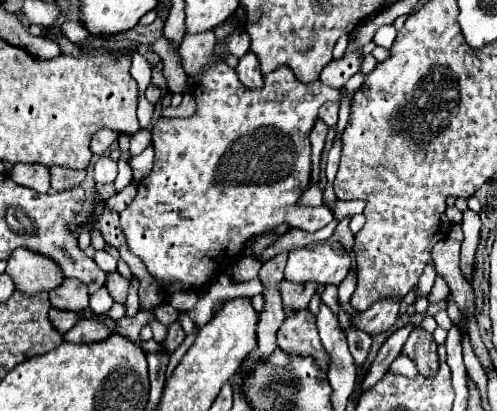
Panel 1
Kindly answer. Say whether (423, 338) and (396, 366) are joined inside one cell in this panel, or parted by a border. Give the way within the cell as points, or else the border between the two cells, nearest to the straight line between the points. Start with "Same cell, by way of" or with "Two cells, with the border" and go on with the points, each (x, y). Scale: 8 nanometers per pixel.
Two cells, with the border (402, 352), (405, 353), (405, 355), (411, 357), (411, 359), (416, 363), (416, 368), (422, 372)

